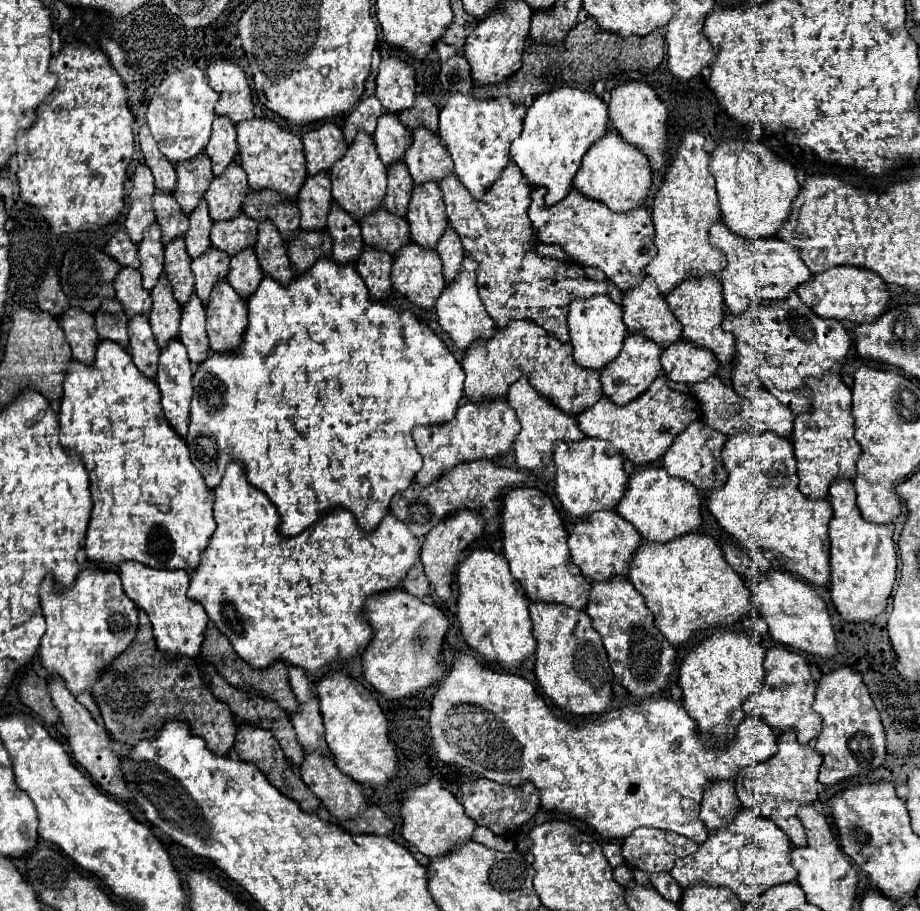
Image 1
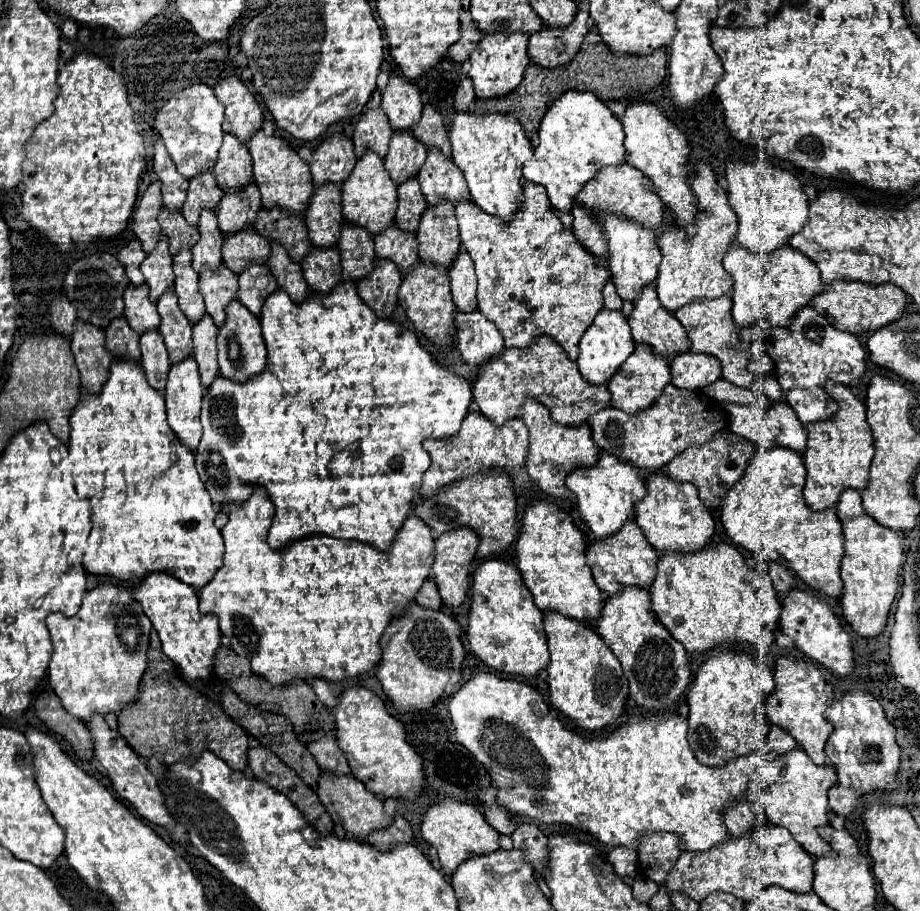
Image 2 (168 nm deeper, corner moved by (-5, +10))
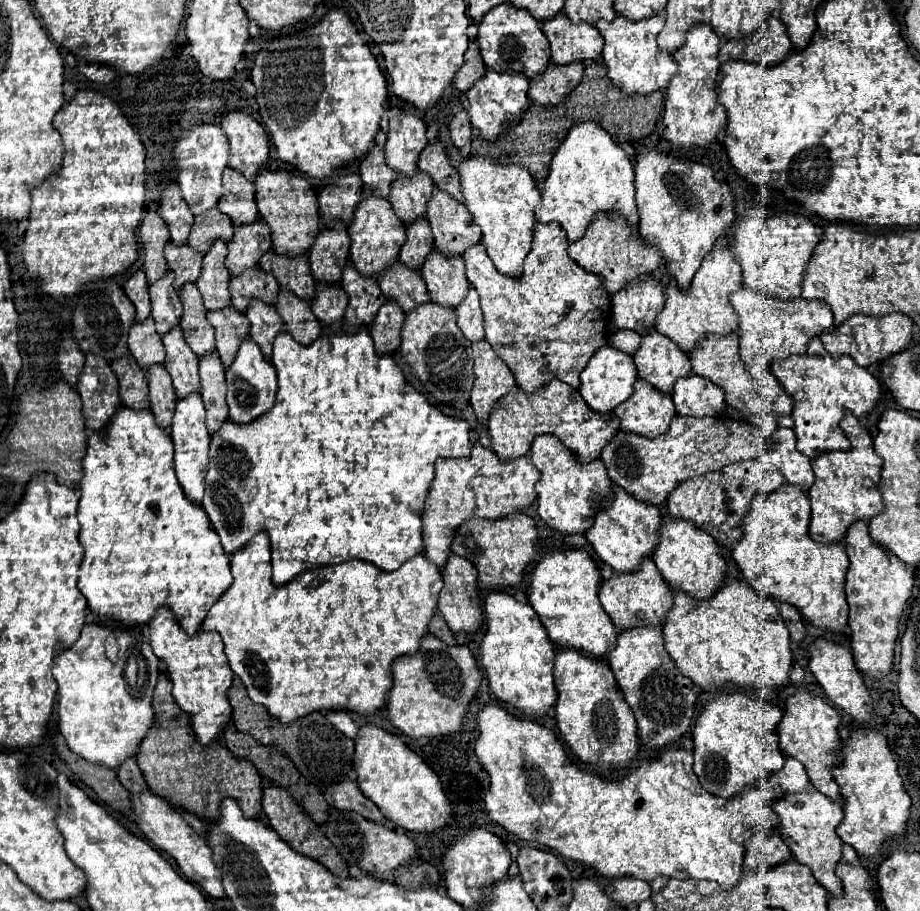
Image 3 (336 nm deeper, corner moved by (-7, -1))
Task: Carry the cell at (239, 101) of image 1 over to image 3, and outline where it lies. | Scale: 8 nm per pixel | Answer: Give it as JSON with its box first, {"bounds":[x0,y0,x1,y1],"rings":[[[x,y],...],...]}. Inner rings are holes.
{"bounds":[221,112,269,182],"rings":[[[231,112],[221,122],[221,128],[231,146],[229,166],[253,182],[269,164],[269,136],[265,128],[245,112]]]}

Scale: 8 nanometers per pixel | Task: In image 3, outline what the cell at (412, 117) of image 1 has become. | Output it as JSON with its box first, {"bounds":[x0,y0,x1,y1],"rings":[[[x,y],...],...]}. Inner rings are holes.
{"bounds":[419,142,465,204],"rings":[[[441,142],[429,144],[421,156],[419,156],[419,170],[423,170],[425,174],[431,176],[433,184],[447,192],[449,196],[453,196],[455,200],[459,200],[461,204],[465,204],[465,198],[461,194],[461,184],[459,184],[459,174],[457,170],[449,164],[447,154],[441,146]]]}

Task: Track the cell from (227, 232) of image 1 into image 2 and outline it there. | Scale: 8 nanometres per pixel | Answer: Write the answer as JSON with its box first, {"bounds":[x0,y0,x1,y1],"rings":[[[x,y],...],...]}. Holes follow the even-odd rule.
{"bounds":[223,227,269,273],"rings":[[[245,227],[223,239],[223,261],[235,273],[241,273],[249,263],[265,263],[269,257],[269,239],[259,235],[253,227]]]}

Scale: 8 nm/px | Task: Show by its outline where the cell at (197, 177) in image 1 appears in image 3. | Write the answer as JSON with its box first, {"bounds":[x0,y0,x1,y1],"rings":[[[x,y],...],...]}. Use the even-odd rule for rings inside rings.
{"bounds":[189,210,233,254],"rings":[[[211,210],[195,218],[195,224],[189,236],[189,246],[199,254],[205,254],[209,252],[215,240],[229,242],[231,238],[233,238],[231,220],[227,220],[227,216],[223,216],[219,210]]]}

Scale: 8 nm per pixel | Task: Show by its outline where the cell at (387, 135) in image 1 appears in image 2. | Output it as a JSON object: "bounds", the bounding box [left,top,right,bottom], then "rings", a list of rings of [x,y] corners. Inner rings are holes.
{"bounds":[385,131,427,183],"rings":[[[399,131],[391,135],[389,153],[385,157],[385,169],[389,171],[395,183],[405,181],[411,175],[417,175],[419,167],[427,157],[427,147],[421,145],[409,131]]]}

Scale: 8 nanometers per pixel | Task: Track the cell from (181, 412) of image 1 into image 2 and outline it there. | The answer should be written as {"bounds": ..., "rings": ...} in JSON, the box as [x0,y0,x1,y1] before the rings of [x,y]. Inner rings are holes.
{"bounds":[165,355,203,451],"rings":[[[189,355],[179,363],[173,363],[169,369],[169,379],[165,387],[165,403],[167,403],[167,417],[169,417],[169,427],[175,431],[179,441],[187,445],[191,451],[195,451],[199,439],[201,439],[201,423],[199,423],[199,411],[201,411],[201,399],[203,399],[203,389],[201,389],[201,377],[197,371],[195,359]]]}

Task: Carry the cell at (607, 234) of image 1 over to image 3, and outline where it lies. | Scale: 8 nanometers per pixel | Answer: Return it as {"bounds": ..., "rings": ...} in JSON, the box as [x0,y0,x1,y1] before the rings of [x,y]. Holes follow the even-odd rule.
{"bounds":[611,276,665,336],"rings":[[[651,276],[651,280],[643,280],[643,284],[635,284],[635,288],[627,288],[627,292],[613,296],[611,302],[615,328],[635,330],[645,336],[649,328],[655,326],[655,318],[665,306],[665,292],[663,286]]]}

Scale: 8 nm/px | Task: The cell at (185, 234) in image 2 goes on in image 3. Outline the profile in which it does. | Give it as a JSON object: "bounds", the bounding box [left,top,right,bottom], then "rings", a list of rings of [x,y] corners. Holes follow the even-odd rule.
{"bounds":[165,242,203,290],"rings":[[[173,242],[165,248],[165,260],[169,270],[175,274],[175,288],[181,290],[185,284],[195,284],[201,274],[203,256],[191,246],[177,246]]]}

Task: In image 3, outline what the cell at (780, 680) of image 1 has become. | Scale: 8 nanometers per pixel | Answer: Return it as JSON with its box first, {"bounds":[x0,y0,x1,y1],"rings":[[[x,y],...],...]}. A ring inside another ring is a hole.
{"bounds":[777,688,841,802],"rings":[[[797,688],[797,692],[787,700],[783,720],[779,722],[779,728],[777,728],[779,746],[781,746],[783,754],[797,758],[805,766],[805,772],[807,772],[811,784],[821,794],[825,794],[827,798],[831,798],[835,802],[841,800],[839,786],[835,784],[833,774],[831,774],[831,770],[837,764],[841,764],[841,760],[839,760],[841,738],[837,732],[839,722],[841,722],[839,712],[835,708],[831,708],[823,698],[813,696],[811,692],[803,690],[803,688]]]}

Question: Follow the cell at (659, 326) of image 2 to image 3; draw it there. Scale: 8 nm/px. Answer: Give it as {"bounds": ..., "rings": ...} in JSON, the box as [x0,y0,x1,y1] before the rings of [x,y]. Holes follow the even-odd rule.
{"bounds":[633,332,691,394],"rings":[[[659,332],[643,336],[633,360],[639,370],[639,378],[647,380],[663,394],[671,394],[673,384],[691,374],[689,356]]]}

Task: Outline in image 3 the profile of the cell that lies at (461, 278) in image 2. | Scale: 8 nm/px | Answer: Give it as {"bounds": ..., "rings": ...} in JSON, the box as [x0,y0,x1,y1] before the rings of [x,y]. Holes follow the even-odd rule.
{"bounds":[455,288,485,342],"rings":[[[469,288],[467,298],[463,300],[463,304],[459,304],[459,308],[455,308],[455,312],[457,312],[457,324],[469,342],[479,342],[485,338],[483,312],[479,306],[479,296],[473,288]]]}

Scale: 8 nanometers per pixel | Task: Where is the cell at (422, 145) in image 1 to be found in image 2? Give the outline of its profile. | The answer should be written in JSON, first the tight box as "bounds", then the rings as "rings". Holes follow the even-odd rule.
{"bounds":[417,147,469,205],"rings":[[[437,147],[427,151],[427,159],[417,173],[417,181],[429,205],[437,205],[441,197],[453,203],[469,197],[463,171]]]}

